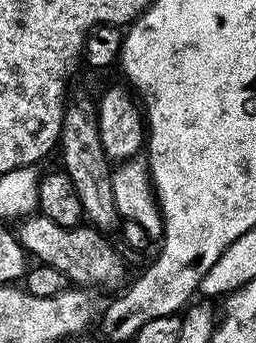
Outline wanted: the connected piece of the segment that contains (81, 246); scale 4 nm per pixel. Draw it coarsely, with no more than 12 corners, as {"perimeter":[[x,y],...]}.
{"perimeter":[[41,213],[16,236],[82,289],[123,286],[122,259],[89,225]]}

